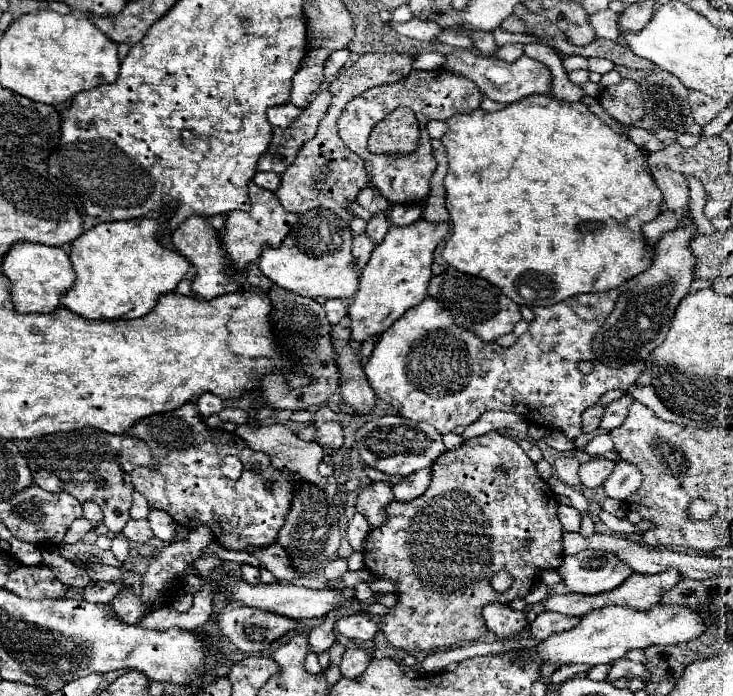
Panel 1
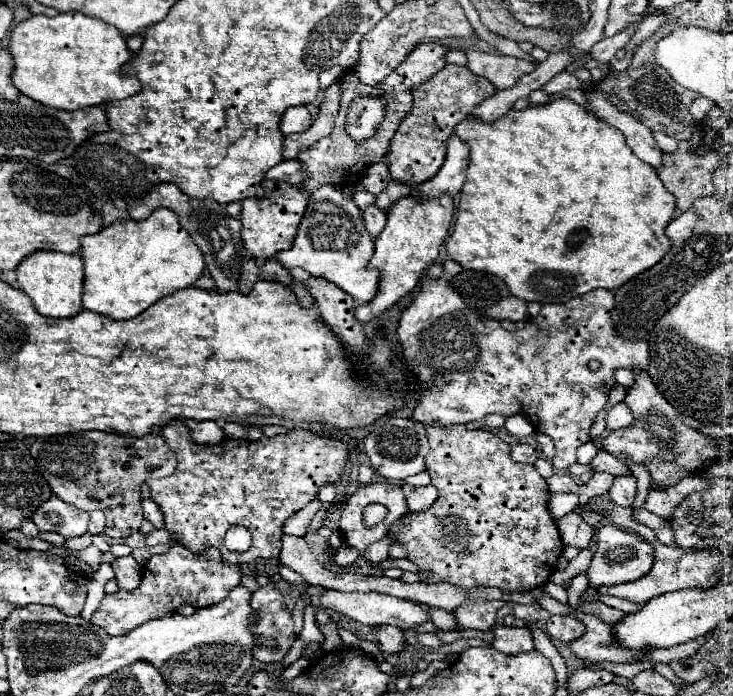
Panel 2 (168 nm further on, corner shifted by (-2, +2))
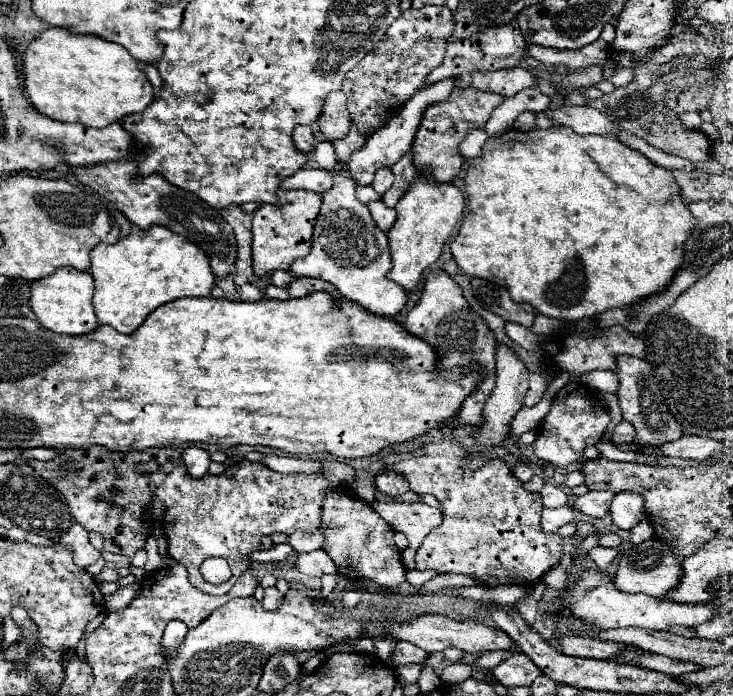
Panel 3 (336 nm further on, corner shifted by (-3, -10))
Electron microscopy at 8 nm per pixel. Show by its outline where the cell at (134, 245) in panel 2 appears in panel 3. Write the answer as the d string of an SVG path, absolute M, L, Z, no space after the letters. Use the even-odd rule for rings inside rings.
M157 224L147 230L135 228L115 244L97 244L91 250L89 272L95 280L93 308L97 320L113 326L121 334L137 330L155 308L171 300L209 296L215 280L205 252L189 244L181 234Z

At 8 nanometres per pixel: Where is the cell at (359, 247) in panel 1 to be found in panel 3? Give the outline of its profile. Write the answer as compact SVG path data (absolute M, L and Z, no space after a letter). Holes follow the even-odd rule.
M369 202L367 206L369 206L369 212L371 212L375 224L383 232L387 232L393 226L393 222L395 222L395 216L397 216L395 210L393 208L385 208L385 204L381 204L381 202Z

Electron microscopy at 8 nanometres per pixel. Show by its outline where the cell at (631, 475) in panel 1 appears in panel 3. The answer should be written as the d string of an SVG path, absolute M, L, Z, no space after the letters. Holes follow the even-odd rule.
M637 492L615 494L609 512L611 512L613 522L623 530L631 530L637 522L647 518L645 510L643 510L643 498Z

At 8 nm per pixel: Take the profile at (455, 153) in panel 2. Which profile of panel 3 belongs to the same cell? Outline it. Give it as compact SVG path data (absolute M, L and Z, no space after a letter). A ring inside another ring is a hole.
M483 128L471 130L471 132L465 136L465 140L459 144L459 150L461 150L463 160L469 162L469 160L481 156L481 150L483 150L483 144L487 142L487 138L489 138L489 136L487 136L487 132L485 132Z

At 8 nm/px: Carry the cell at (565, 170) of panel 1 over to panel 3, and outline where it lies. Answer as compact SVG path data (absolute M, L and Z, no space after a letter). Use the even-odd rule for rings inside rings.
M553 126L549 130L533 128L529 132L519 130L507 130L501 136L493 136L485 142L483 154L473 160L465 174L465 192L467 192L467 206L469 212L463 218L463 224L459 228L457 238L451 242L451 254L463 274L469 278L483 278L495 284L503 284L511 298L521 304L531 304L539 314L545 314L549 318L557 318L561 322L577 322L583 318L595 318L597 314L615 308L625 306L631 302L637 302L653 292L659 292L665 282L669 282L675 274L675 270L681 266L683 260L683 246L693 230L693 216L689 208L683 204L677 184L673 184L673 176L669 176L669 170L653 164L647 160L641 152L625 146L621 140L611 136L579 136L571 128Z

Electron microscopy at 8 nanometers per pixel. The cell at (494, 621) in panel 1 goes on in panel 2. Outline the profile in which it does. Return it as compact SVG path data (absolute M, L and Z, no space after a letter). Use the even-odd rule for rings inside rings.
M496 626L492 646L498 652L506 652L508 656L534 650L530 630L528 628L512 628L512 626Z

